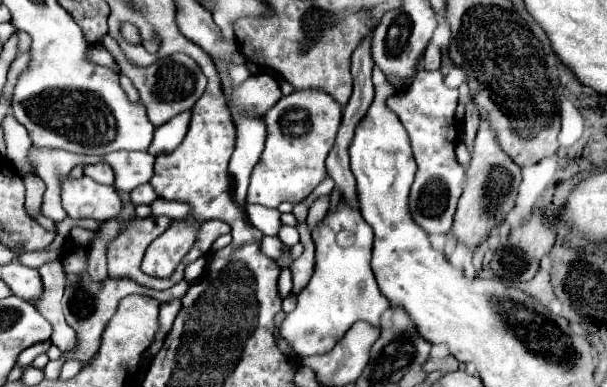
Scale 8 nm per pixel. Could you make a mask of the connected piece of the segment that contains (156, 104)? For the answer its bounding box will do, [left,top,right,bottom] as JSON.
[103,35,207,127]

